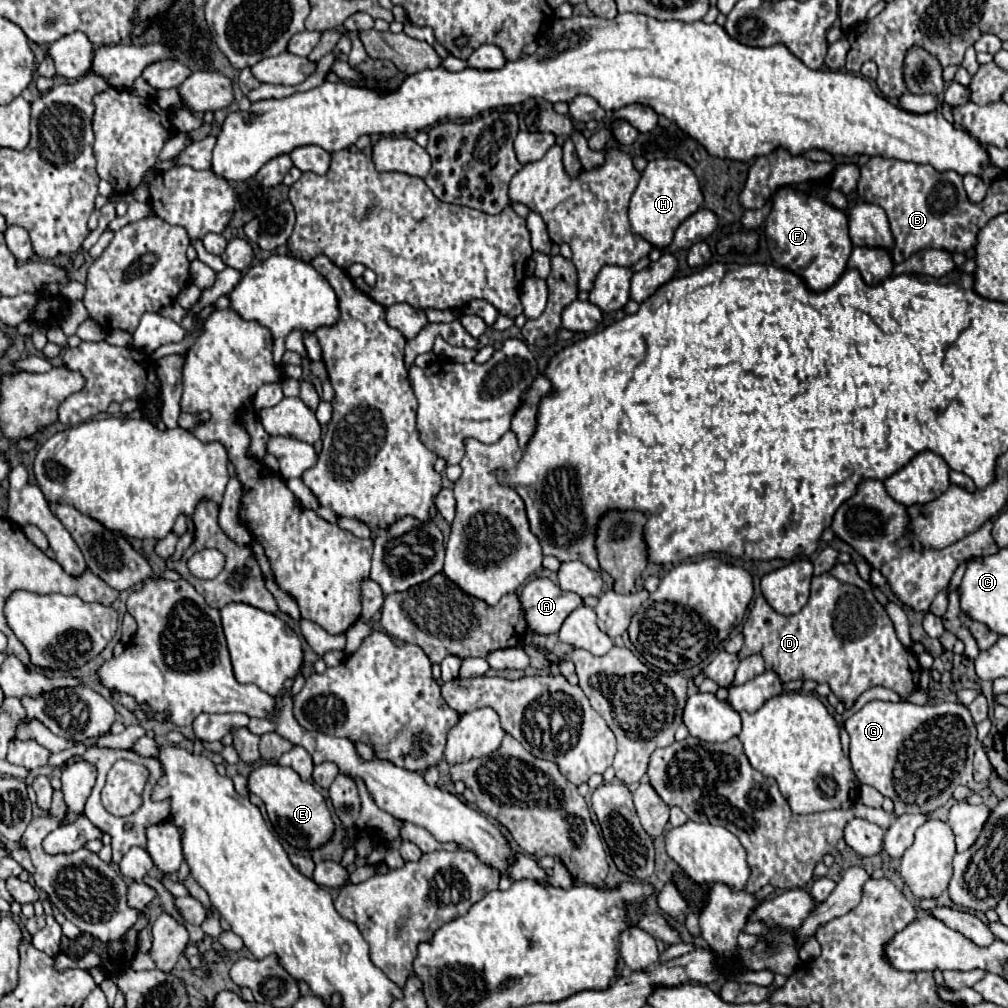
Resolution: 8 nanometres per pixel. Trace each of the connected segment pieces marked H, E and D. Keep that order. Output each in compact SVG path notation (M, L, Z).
M655 159L645 167L641 181L629 203L631 231L655 249L665 249L673 241L675 229L703 205L703 193L695 173L679 159Z
M265 763L251 773L249 789L251 793L263 799L275 833L281 839L285 839L289 845L303 849L303 851L313 851L331 841L335 833L335 823L333 823L333 817L327 809L323 795L311 783L301 781L301 777L293 769L279 767L275 763L271 765Z
M837 563L829 573L813 577L809 601L799 613L781 615L771 609L771 605L765 601L765 597L759 595L753 601L749 617L743 625L743 639L745 639L743 647L737 655L739 659L759 653L765 661L765 669L779 673L779 679L783 683L793 681L793 679L799 679L799 681L813 679L817 683L827 683L831 687L831 691L837 695L837 699L843 701L845 709L851 709L853 703L857 701L857 697L875 685L895 691L903 701L907 701L911 697L911 693L915 693L919 687L921 665L919 665L915 653L905 649L899 643L889 615L885 613L883 605L873 597L871 585L859 577L853 563L849 563L849 565Z

